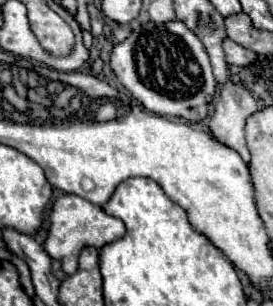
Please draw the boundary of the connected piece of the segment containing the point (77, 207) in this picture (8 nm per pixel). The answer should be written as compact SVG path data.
M62 195L54 201L52 211L50 211L50 231L48 237L42 243L42 249L52 257L58 259L62 265L62 271L66 275L76 273L78 269L78 255L82 247L96 247L100 249L102 245L116 241L124 235L124 223L116 217L110 217L102 211L102 207L78 197L78 195Z

